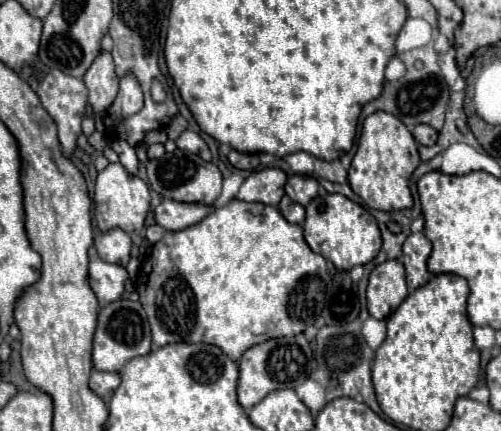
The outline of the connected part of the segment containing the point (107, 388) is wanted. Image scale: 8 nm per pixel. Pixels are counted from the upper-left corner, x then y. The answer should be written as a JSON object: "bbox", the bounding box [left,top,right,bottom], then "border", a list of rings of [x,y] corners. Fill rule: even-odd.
{"bbox":[90,370,120,402],"border":[[[94,370],[92,376],[90,376],[90,390],[94,394],[98,394],[104,402],[108,402],[112,398],[118,384],[120,384],[118,372],[98,372],[98,370]]]}

